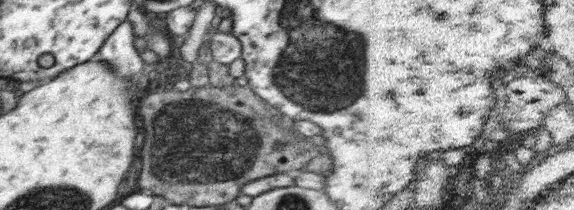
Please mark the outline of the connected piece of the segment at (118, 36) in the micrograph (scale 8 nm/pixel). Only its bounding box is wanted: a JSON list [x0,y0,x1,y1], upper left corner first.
[95,19,147,78]

